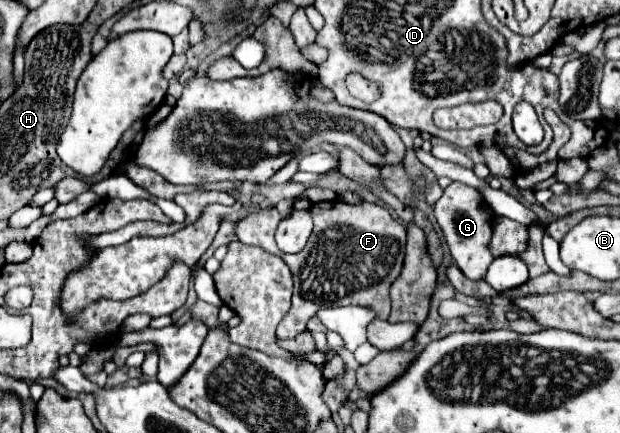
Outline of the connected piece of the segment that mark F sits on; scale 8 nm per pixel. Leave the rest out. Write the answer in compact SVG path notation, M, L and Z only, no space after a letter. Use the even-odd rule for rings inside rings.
M341 200L317 202L311 206L311 216L315 222L311 238L297 254L285 254L275 244L273 234L282 220L275 208L257 216L245 216L237 222L235 232L239 240L261 246L263 250L283 258L293 274L293 304L283 322L277 326L277 338L295 338L295 334L305 330L307 320L315 316L317 310L329 306L365 306L373 310L377 318L387 320L391 312L389 288L397 280L405 258L405 226L393 220L387 208L371 202L353 206ZM341 292L347 294L341 298Z

